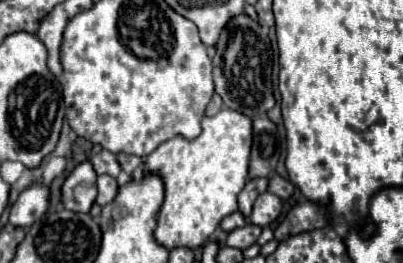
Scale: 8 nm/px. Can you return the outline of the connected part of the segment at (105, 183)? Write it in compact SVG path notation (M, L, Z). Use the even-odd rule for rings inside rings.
M99 176L97 178L97 190L99 190L97 204L105 206L105 204L109 204L117 196L119 184L117 184L117 180L113 176Z

